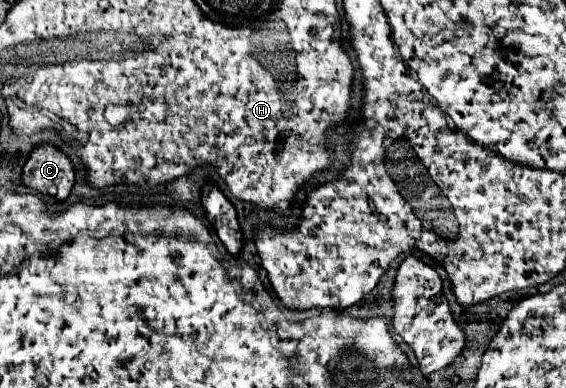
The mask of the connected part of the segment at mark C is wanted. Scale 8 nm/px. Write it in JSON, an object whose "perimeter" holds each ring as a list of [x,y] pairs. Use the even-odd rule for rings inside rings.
{"perimeter":[[[43,143],[31,151],[21,179],[27,187],[33,187],[43,195],[55,195],[63,201],[73,189],[75,169],[71,159],[59,147]]]}

